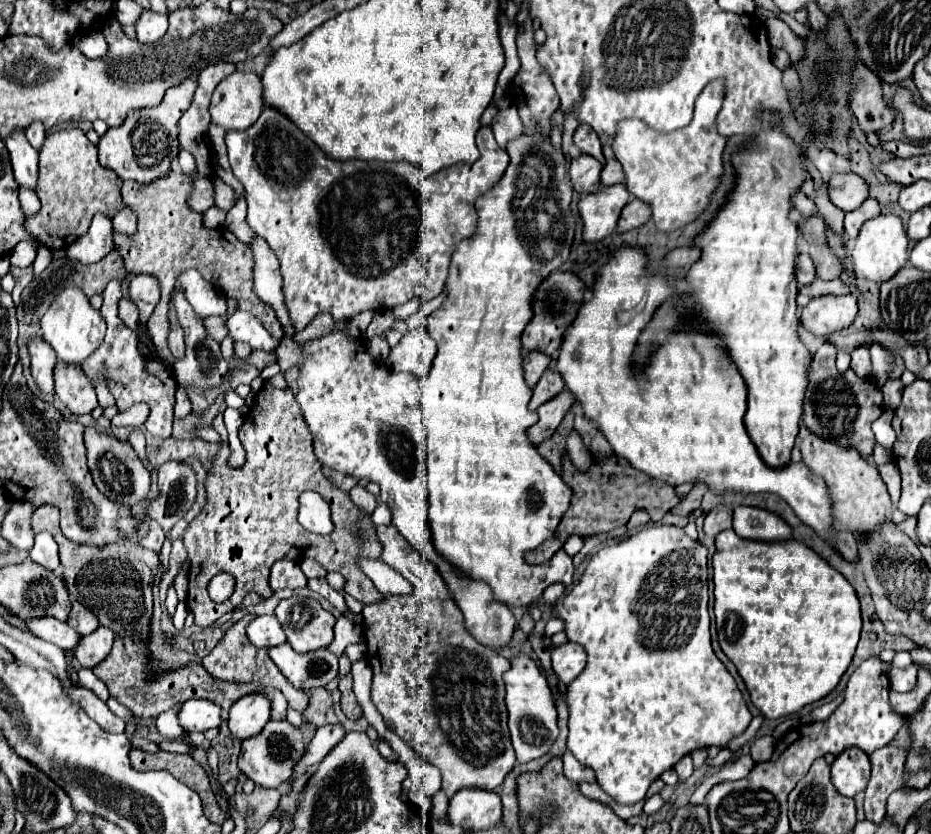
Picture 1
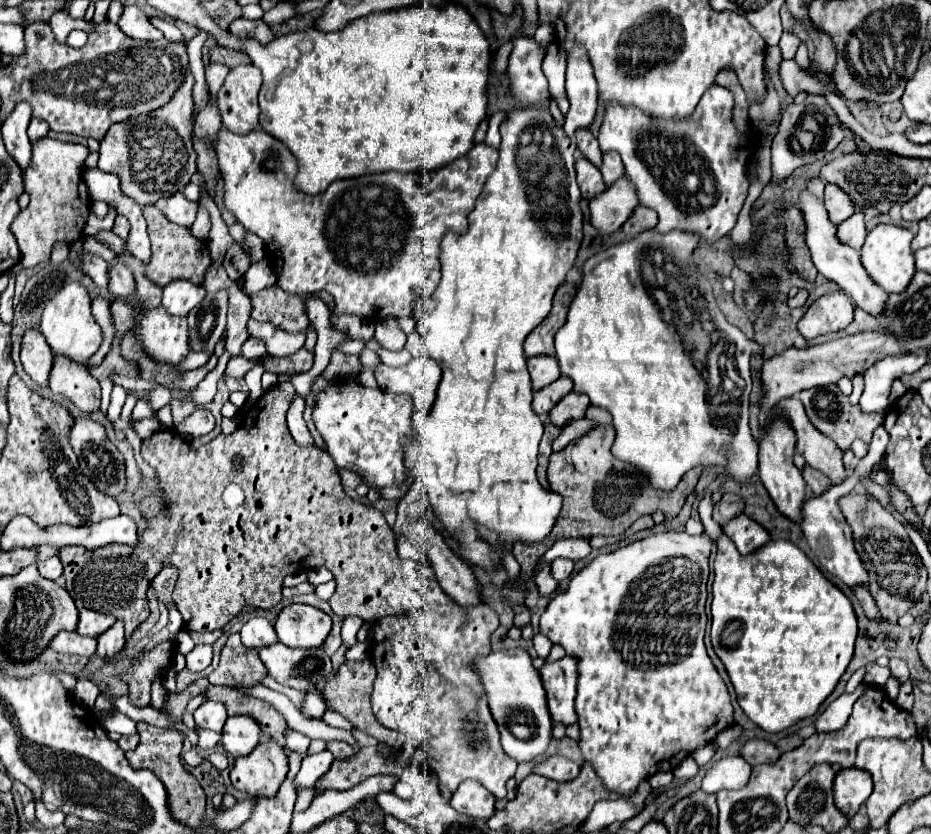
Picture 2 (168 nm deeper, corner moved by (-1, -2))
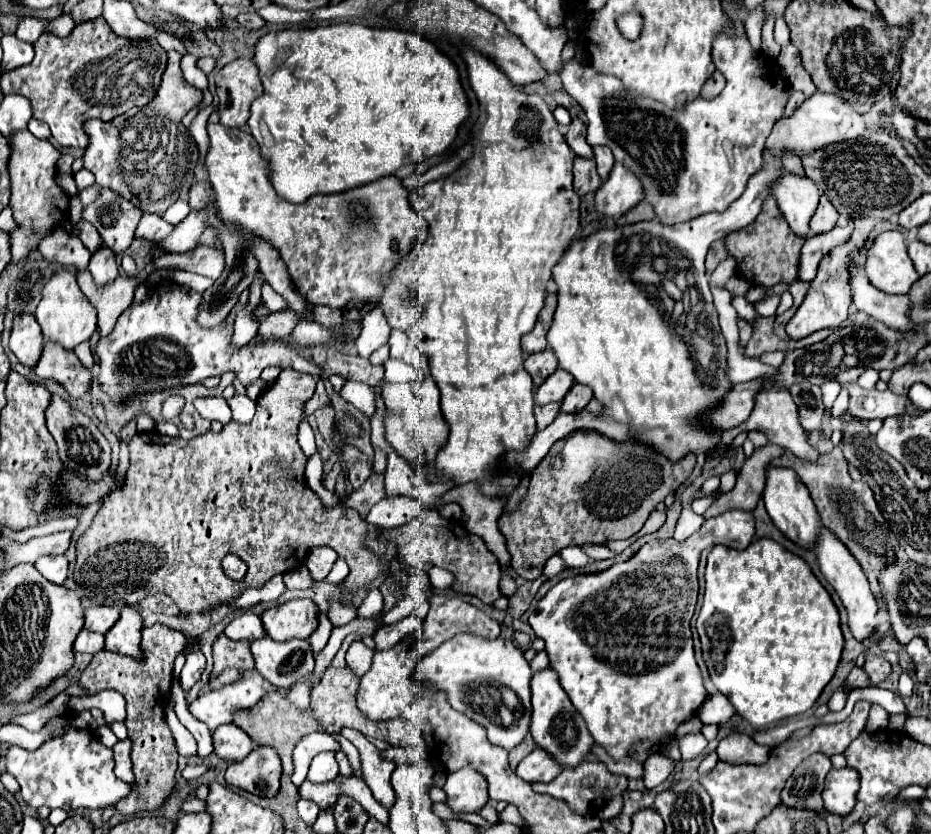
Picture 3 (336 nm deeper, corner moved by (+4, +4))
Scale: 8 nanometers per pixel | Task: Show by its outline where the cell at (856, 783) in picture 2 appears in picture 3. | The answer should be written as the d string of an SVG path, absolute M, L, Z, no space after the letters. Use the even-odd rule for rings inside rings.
M833 768L827 774L825 790L823 790L825 810L837 816L851 814L857 802L857 786L859 786L859 774L855 770Z

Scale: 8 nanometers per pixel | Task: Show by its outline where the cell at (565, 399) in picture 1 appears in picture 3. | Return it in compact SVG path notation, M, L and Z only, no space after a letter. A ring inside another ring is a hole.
M575 384L569 394L565 396L563 404L561 404L561 410L563 412L579 412L587 406L587 402L593 398L593 390L589 386L583 386L583 384Z

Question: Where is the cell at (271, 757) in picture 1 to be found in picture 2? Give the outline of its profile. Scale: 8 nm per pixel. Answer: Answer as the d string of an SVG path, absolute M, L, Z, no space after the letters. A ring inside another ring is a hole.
M276 740L260 742L248 756L240 756L230 770L234 788L256 796L274 798L288 774L288 756Z

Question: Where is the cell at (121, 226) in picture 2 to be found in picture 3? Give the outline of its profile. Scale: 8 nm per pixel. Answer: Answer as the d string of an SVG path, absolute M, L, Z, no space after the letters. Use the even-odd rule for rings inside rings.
M101 190L99 198L83 210L83 220L97 228L103 246L111 248L115 254L121 254L133 242L133 232L141 220L141 210L117 192Z

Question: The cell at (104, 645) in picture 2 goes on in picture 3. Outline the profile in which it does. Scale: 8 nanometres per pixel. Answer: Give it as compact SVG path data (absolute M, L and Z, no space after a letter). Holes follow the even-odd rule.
M125 606L121 610L121 618L105 634L105 650L141 660L143 658L141 630L143 630L143 618L139 610Z

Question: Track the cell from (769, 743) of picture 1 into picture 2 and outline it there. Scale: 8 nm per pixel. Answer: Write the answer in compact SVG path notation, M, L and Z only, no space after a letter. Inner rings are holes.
M748 740L740 754L746 758L746 762L750 762L752 766L758 766L758 764L776 762L780 756L780 750L766 740Z

